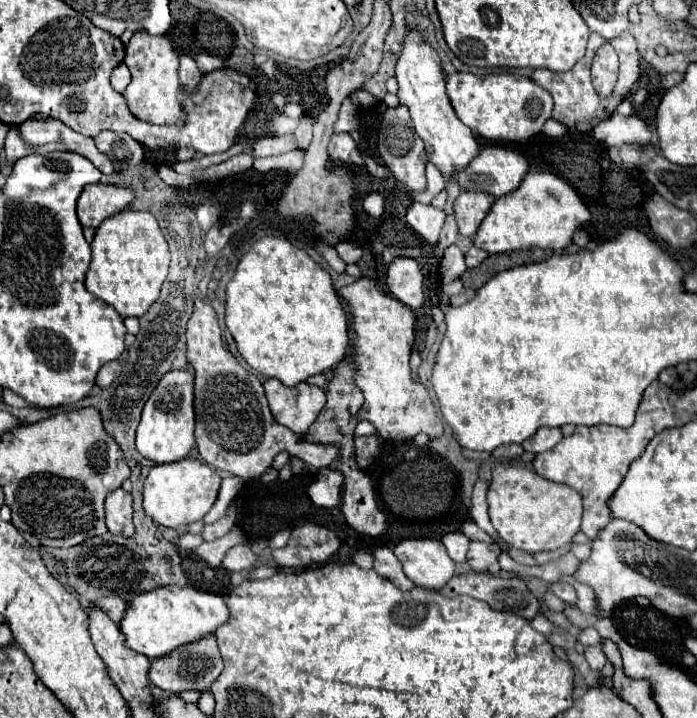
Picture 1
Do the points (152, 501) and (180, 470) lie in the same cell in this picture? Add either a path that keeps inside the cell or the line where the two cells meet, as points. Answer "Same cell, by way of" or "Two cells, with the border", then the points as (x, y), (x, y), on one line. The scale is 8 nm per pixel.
Same cell, by way of (164, 486)

